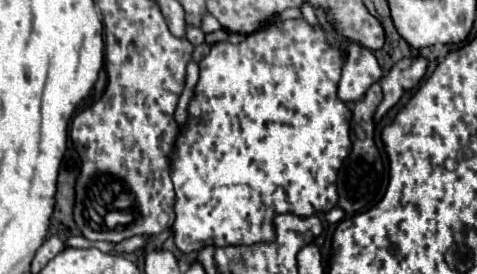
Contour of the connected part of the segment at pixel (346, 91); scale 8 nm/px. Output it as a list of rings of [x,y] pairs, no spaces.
[[[356,43],[342,45],[346,51],[342,79],[338,83],[338,97],[346,103],[360,101],[372,83],[382,79],[382,67],[368,47],[360,47]]]

